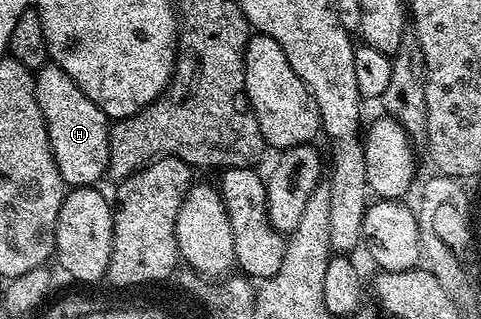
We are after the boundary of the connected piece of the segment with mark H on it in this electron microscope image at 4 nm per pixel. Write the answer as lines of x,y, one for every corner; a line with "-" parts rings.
47,63
36,70
35,99
39,103
39,111
43,111
43,123
47,127
47,139
51,143
51,151
55,163
59,167
59,175
66,186
96,186
100,177
106,176
109,167
109,130
110,118
63,71
55,64

